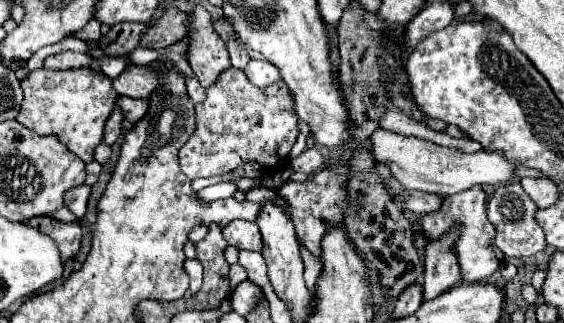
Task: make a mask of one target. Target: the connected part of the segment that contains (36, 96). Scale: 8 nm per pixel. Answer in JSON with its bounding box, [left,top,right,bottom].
[17,68,117,162]

